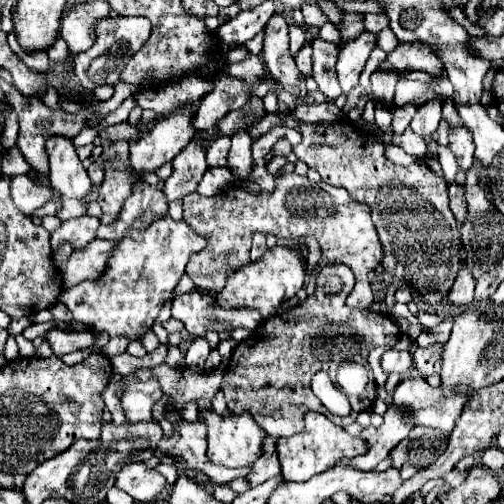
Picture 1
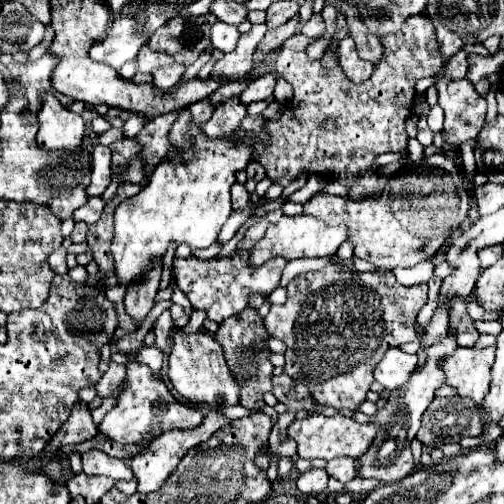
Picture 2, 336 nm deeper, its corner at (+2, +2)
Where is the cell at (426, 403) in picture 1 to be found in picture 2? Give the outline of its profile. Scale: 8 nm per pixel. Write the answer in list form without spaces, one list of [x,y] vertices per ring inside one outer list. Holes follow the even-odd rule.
[[[456,348],[454,354],[440,360],[440,368],[446,374],[446,384],[456,388],[458,396],[480,404],[490,392],[494,350],[496,348]]]

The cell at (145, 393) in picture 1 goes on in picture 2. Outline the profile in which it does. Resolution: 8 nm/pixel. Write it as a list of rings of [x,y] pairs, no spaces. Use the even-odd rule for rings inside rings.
[[[156,264],[156,268],[146,276],[146,280],[142,280],[126,290],[124,306],[126,306],[128,316],[134,320],[136,328],[140,328],[144,324],[146,316],[154,308],[154,296],[158,292],[160,272],[162,272],[162,264]]]

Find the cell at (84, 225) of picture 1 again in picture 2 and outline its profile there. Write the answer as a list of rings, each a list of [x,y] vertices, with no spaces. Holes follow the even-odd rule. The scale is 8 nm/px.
[[[100,196],[88,198],[88,202],[86,202],[84,206],[80,206],[80,208],[74,212],[72,218],[74,218],[74,222],[86,222],[88,226],[92,226],[92,224],[98,222],[104,206],[106,206],[106,202],[104,202]]]

